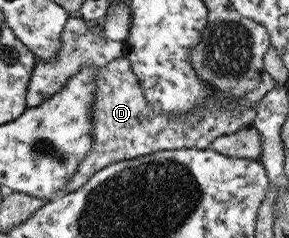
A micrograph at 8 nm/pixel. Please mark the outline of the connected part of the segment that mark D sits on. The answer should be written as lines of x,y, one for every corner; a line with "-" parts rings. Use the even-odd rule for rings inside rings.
118,57
104,66
98,67
96,73
96,93
91,105
91,126
93,142
89,154
80,161
78,169
68,180
65,193
79,190
98,170
122,160
147,156
164,150
199,149
205,150
216,138
231,135
242,128
253,128
257,116
254,105
250,103
232,103
225,110
221,108
220,99
214,103
208,99
203,110
193,112
193,116
165,116
155,112
146,101
146,95
140,87
138,75
132,71
130,59

